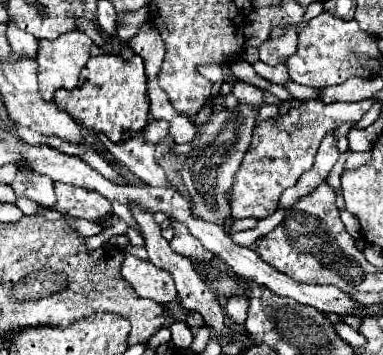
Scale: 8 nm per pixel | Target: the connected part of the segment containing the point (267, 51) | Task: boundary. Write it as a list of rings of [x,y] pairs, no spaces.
[[[287,27],[281,37],[271,37],[261,43],[259,47],[259,59],[271,67],[285,63],[287,57],[297,49],[297,33]]]

